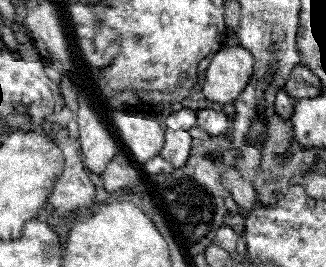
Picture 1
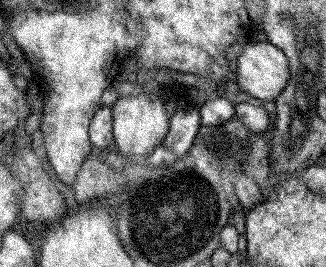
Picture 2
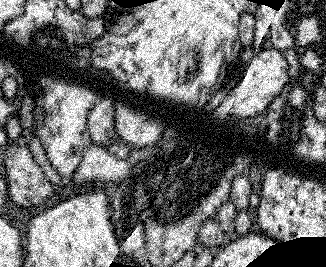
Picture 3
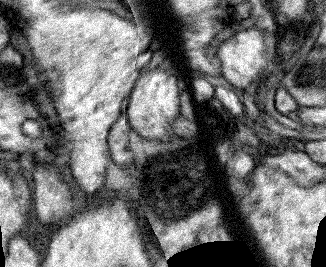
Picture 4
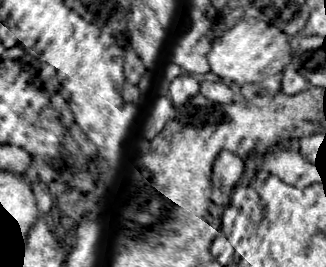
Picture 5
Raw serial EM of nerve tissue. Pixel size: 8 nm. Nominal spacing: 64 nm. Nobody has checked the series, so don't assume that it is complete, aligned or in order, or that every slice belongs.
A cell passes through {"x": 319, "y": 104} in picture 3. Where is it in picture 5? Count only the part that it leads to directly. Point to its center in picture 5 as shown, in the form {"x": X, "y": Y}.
{"x": 294, "y": 84}

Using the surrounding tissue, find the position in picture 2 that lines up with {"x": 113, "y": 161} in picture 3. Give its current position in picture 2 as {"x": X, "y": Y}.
{"x": 110, "y": 173}

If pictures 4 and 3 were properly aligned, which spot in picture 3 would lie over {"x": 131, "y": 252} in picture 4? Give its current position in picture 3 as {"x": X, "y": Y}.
{"x": 107, "y": 239}

